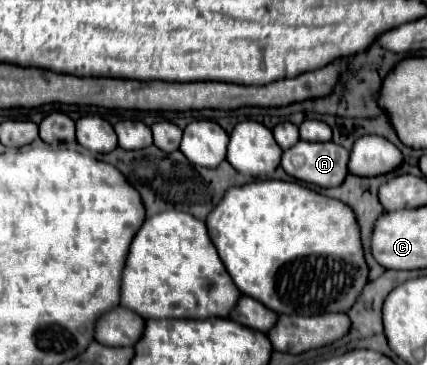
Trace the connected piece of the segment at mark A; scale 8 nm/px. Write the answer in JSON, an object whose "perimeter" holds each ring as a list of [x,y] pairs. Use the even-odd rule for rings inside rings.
{"perimeter":[[[297,141],[295,147],[283,151],[281,167],[297,181],[319,187],[337,187],[347,175],[347,159],[349,151],[331,141]]]}

